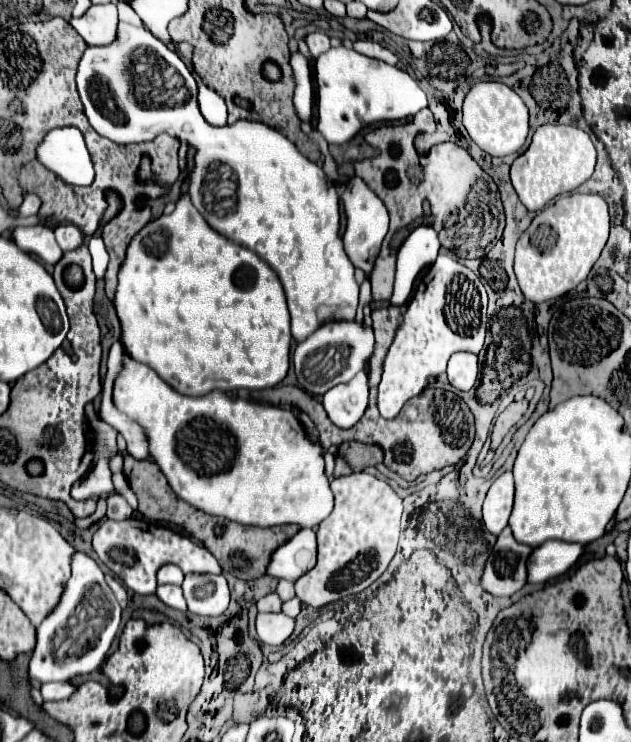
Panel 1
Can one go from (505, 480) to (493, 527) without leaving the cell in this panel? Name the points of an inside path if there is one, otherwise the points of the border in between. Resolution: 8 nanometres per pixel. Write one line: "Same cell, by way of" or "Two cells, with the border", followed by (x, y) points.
Same cell, by way of (495, 504)

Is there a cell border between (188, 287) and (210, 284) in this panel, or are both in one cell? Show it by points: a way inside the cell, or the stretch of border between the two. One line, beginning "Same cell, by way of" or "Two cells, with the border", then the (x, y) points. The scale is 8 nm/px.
Same cell, by way of (198, 281)

